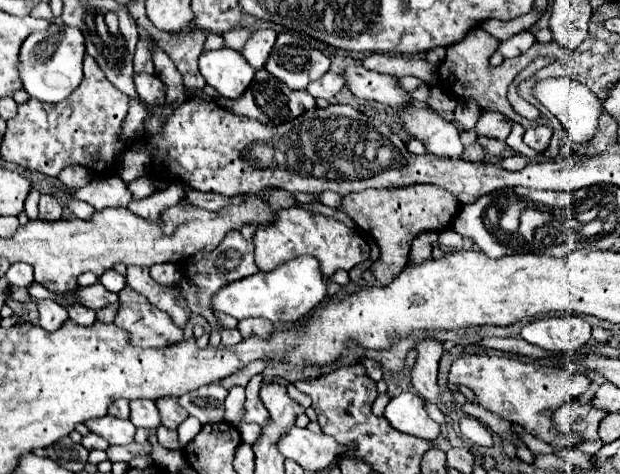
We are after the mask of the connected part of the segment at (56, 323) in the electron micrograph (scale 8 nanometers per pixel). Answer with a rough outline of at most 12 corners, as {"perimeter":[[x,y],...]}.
{"perimeter":[[38,300],[40,326],[58,330],[68,312],[54,300]]}

